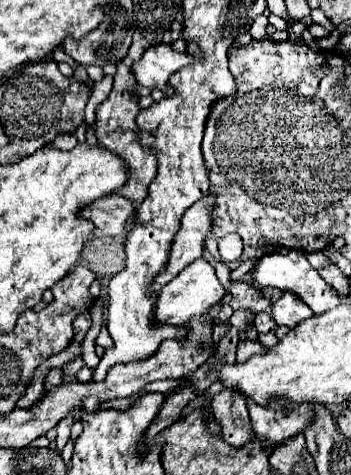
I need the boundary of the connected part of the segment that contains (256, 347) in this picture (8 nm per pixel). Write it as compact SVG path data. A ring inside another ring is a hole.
M244 339L244 341L240 341L240 345L238 345L236 361L238 361L238 363L244 363L244 361L248 361L252 355L264 355L264 353L268 353L268 347L262 345L258 339L256 339L256 341Z

